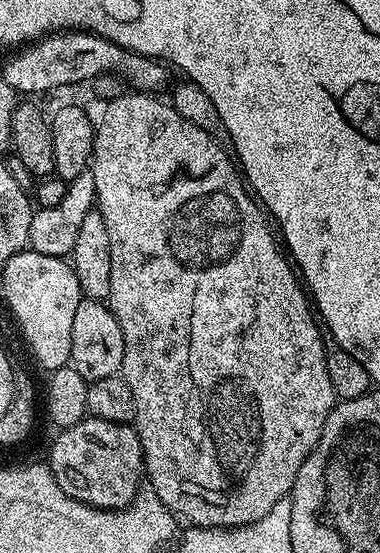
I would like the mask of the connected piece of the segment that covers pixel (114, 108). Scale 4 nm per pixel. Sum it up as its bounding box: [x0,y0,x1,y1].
[92,93,336,527]

